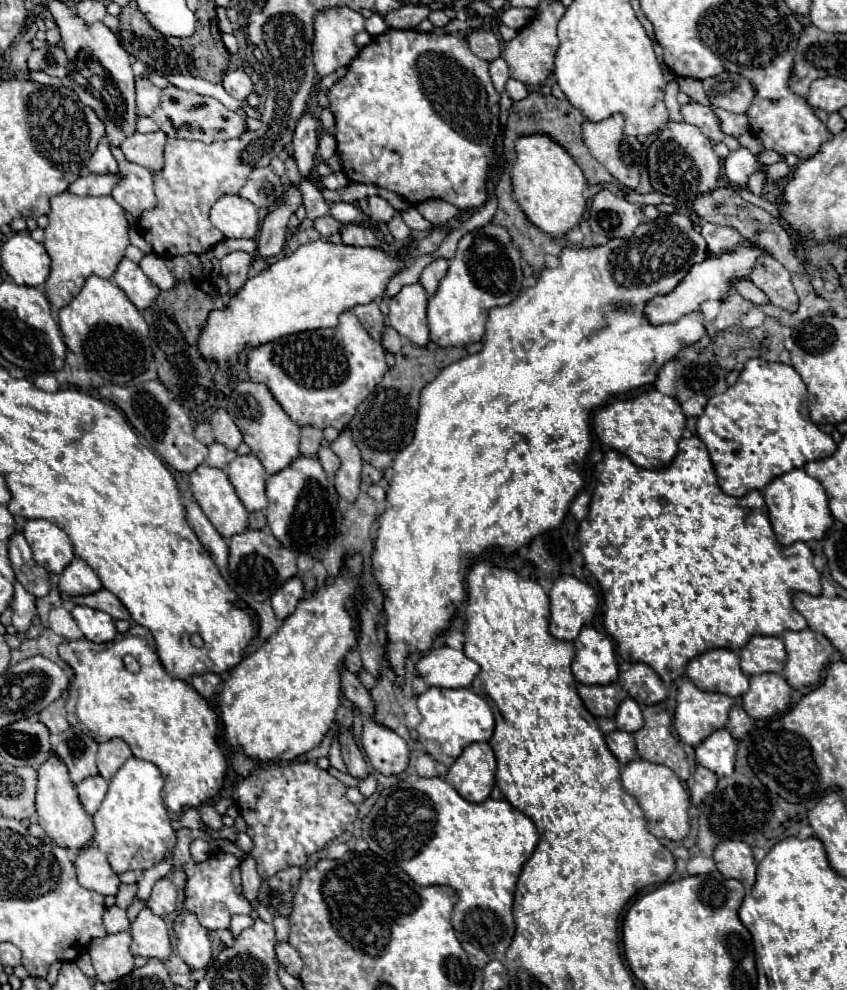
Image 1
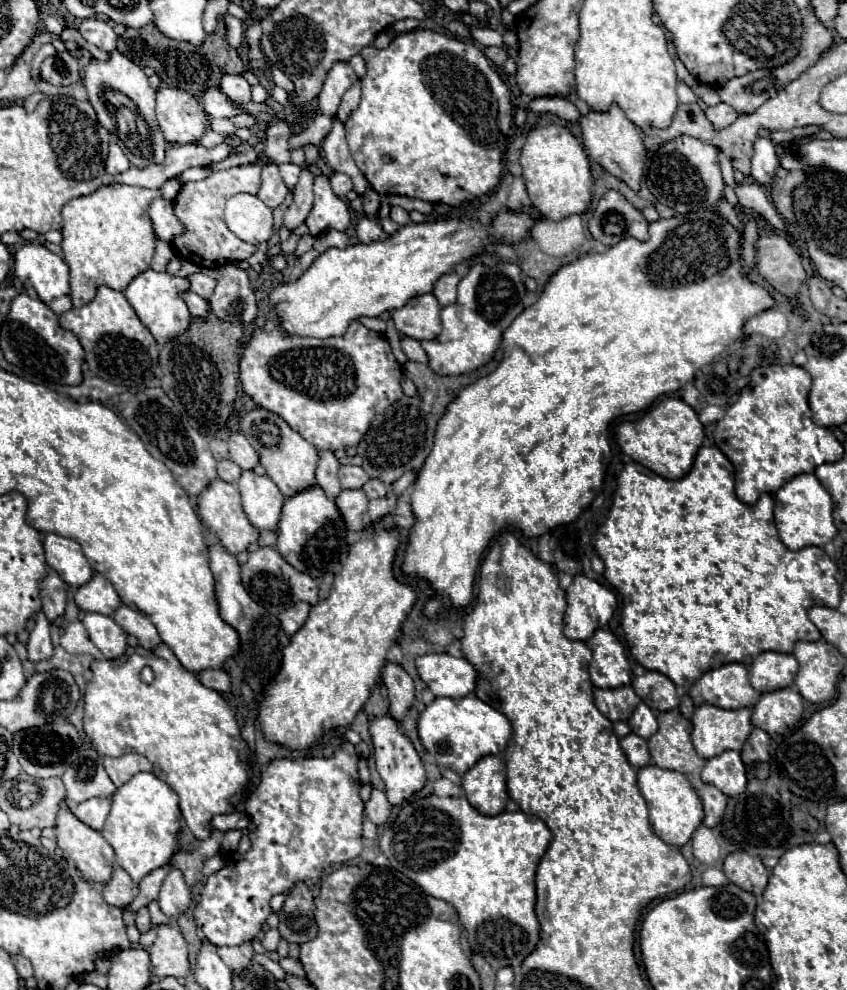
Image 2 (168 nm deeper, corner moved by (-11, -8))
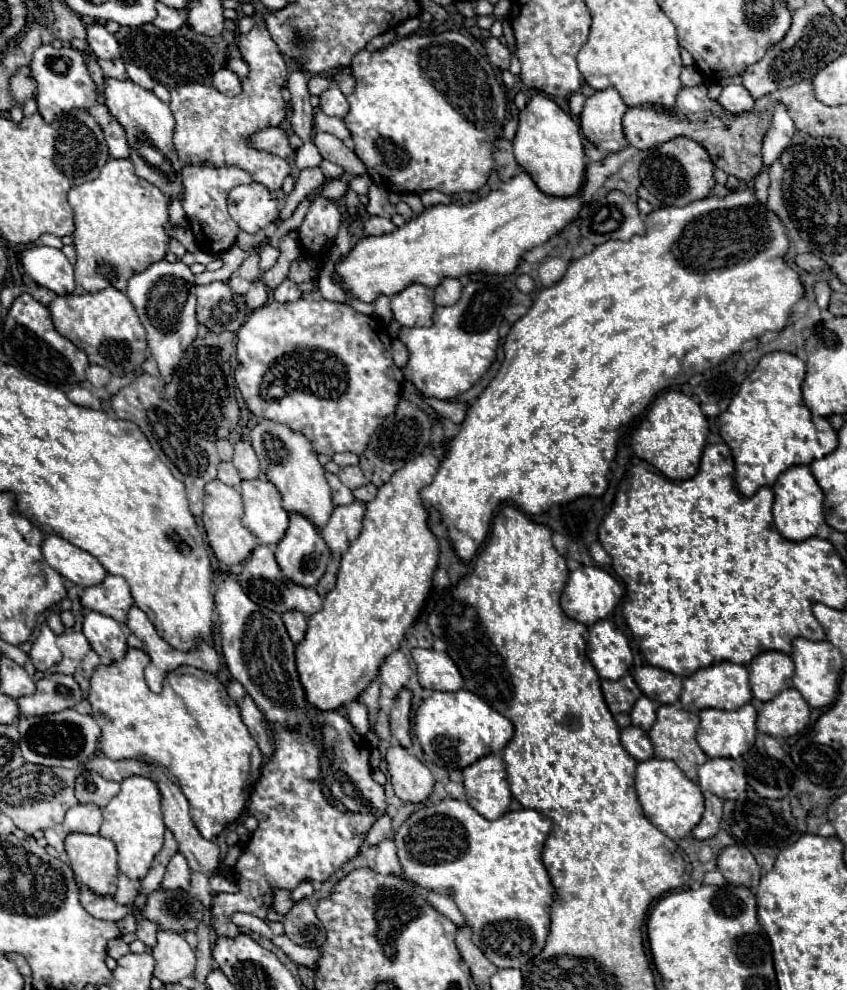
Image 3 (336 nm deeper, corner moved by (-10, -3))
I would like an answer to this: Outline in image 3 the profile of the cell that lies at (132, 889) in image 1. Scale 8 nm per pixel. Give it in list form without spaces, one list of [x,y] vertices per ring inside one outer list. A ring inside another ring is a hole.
[[[135,915],[135,919],[137,919],[137,939],[139,941],[143,941],[147,947],[153,947],[155,945],[155,933],[157,933],[157,923],[153,923],[153,921],[149,921],[149,919],[145,919],[143,915]]]

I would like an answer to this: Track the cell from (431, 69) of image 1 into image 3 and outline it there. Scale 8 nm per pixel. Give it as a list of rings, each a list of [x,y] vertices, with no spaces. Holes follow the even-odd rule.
[[[447,31],[447,33],[441,33],[441,35],[407,35],[391,45],[387,45],[385,49],[379,49],[375,53],[369,53],[367,49],[361,49],[355,57],[353,57],[353,63],[351,63],[351,71],[353,71],[353,77],[357,81],[355,85],[355,91],[347,97],[349,101],[349,113],[345,115],[345,125],[351,133],[351,139],[355,141],[355,153],[357,157],[365,163],[367,167],[367,173],[371,177],[371,181],[379,187],[379,189],[385,189],[385,191],[391,191],[391,193],[415,193],[415,195],[421,195],[425,191],[441,191],[441,193],[461,193],[461,191],[477,191],[481,189],[493,167],[495,167],[495,161],[493,161],[493,143],[497,141],[501,129],[503,129],[503,121],[505,121],[505,93],[503,93],[503,87],[495,75],[495,69],[491,67],[491,63],[487,61],[485,53],[483,53],[483,45],[477,41],[477,39],[471,39],[471,37],[465,37],[461,33],[455,33],[455,31]]]

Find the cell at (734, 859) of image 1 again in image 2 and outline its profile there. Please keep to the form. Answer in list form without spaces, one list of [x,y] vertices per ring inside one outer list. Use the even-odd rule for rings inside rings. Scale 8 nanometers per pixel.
[[[732,852],[724,860],[726,878],[754,896],[760,896],[768,884],[768,870],[760,862],[760,858],[750,856],[748,852]]]

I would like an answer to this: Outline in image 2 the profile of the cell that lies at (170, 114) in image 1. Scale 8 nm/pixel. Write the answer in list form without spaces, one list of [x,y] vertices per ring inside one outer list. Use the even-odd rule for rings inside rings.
[[[208,116],[208,124],[210,124],[210,130],[220,132],[220,134],[228,134],[228,136],[232,136],[232,132],[236,130],[234,124],[230,120],[226,120],[226,118],[210,118]]]

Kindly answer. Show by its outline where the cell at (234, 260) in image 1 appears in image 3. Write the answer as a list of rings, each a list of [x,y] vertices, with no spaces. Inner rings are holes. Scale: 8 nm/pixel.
[[[225,281],[197,285],[197,321],[209,331],[239,331],[251,311],[245,297],[235,293]]]

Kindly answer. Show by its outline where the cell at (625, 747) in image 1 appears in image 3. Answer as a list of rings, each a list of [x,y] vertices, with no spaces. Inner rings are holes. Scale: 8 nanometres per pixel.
[[[633,725],[625,727],[621,731],[621,743],[627,749],[627,753],[633,755],[637,761],[645,761],[653,757],[653,745],[643,729],[635,729]]]

